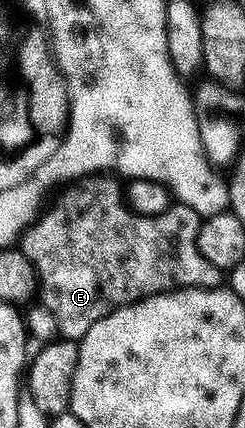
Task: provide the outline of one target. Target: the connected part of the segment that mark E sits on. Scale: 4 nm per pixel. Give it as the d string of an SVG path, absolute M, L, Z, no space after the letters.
M110 173L73 180L65 188L67 191L50 208L47 206L20 236L20 249L38 274L36 299L54 318L54 327L61 338L81 341L100 317L108 317L108 313L147 299L149 295L162 295L184 287L223 286L224 272L200 253L198 231L203 216L181 205L171 205L159 215L141 215L131 208L123 184L121 187L117 181Z

